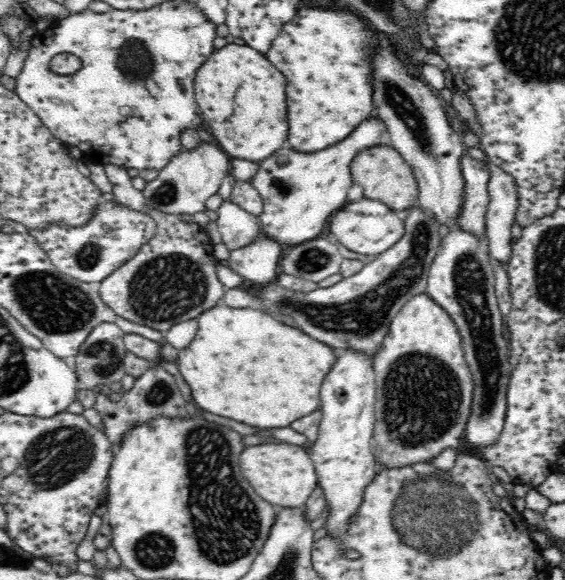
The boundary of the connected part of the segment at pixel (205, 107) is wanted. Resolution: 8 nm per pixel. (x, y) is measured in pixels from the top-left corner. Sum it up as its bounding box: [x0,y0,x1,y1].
[194,43,287,163]

